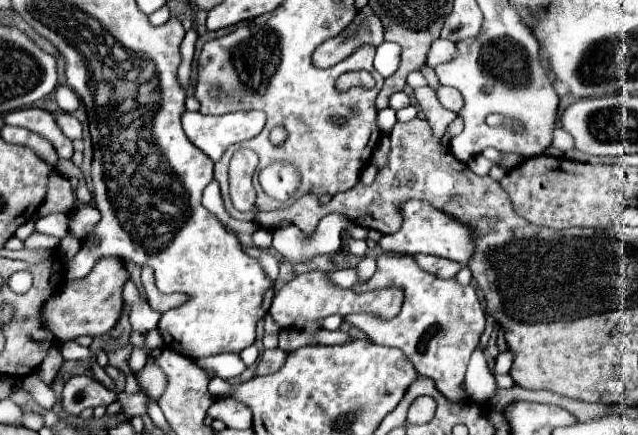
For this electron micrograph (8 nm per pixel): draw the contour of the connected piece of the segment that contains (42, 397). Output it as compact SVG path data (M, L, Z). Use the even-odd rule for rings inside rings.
M33 373L27 375L27 377L23 377L23 391L29 393L31 399L37 401L43 409L51 409L51 407L55 405L55 401L57 401L55 393L53 393L45 383L33 385Z

